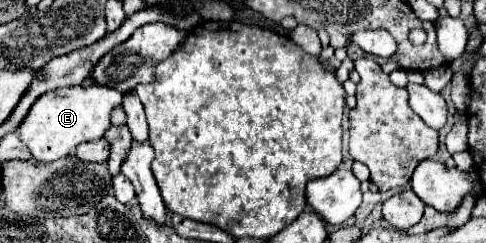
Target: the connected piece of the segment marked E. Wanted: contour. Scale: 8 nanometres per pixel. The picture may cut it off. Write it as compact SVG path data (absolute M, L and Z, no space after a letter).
M92 83L48 91L32 105L16 133L28 145L32 157L38 161L56 161L62 157L70 157L80 143L104 137L106 129L110 127L112 109L120 103L120 91Z

